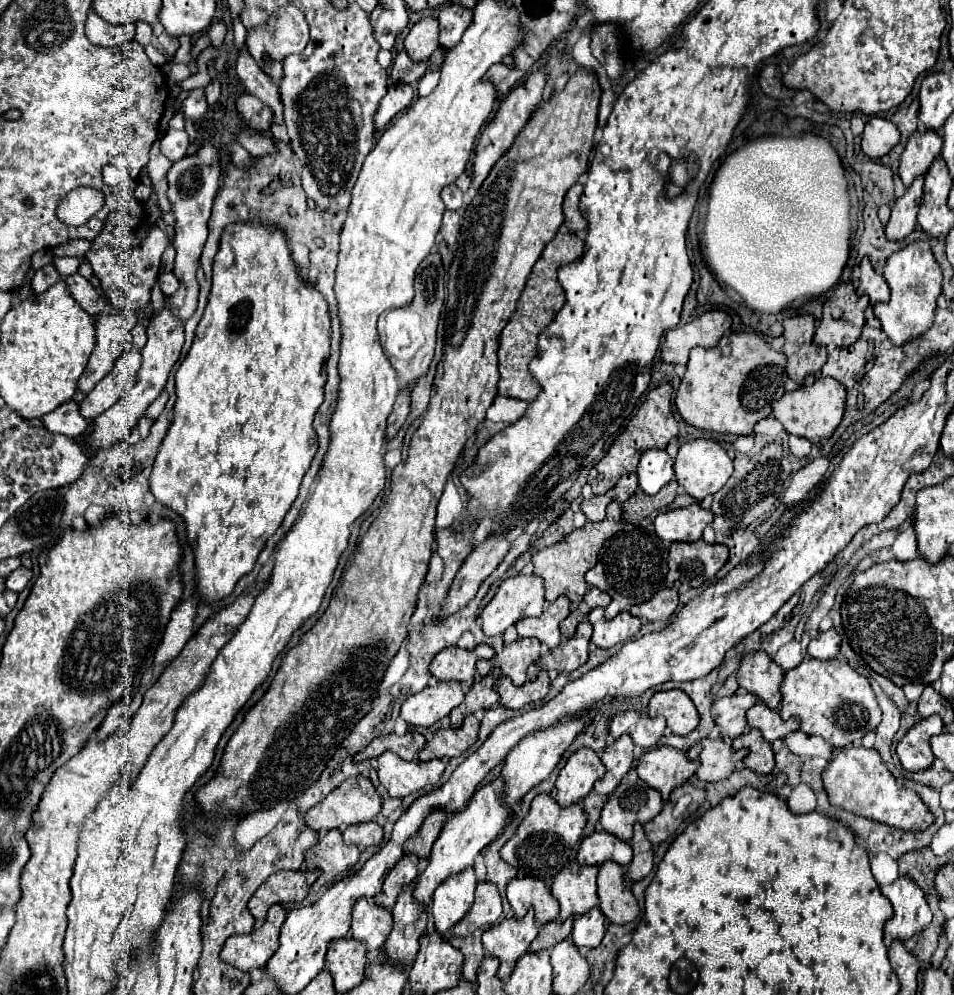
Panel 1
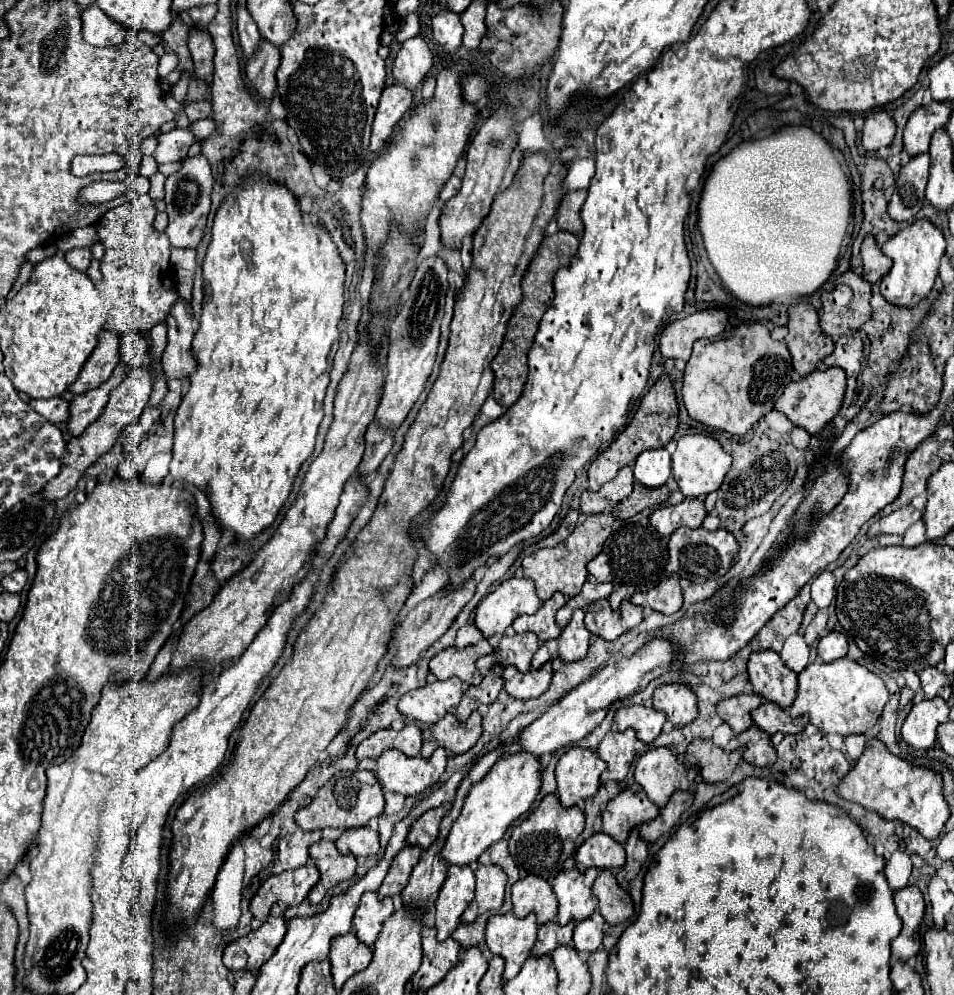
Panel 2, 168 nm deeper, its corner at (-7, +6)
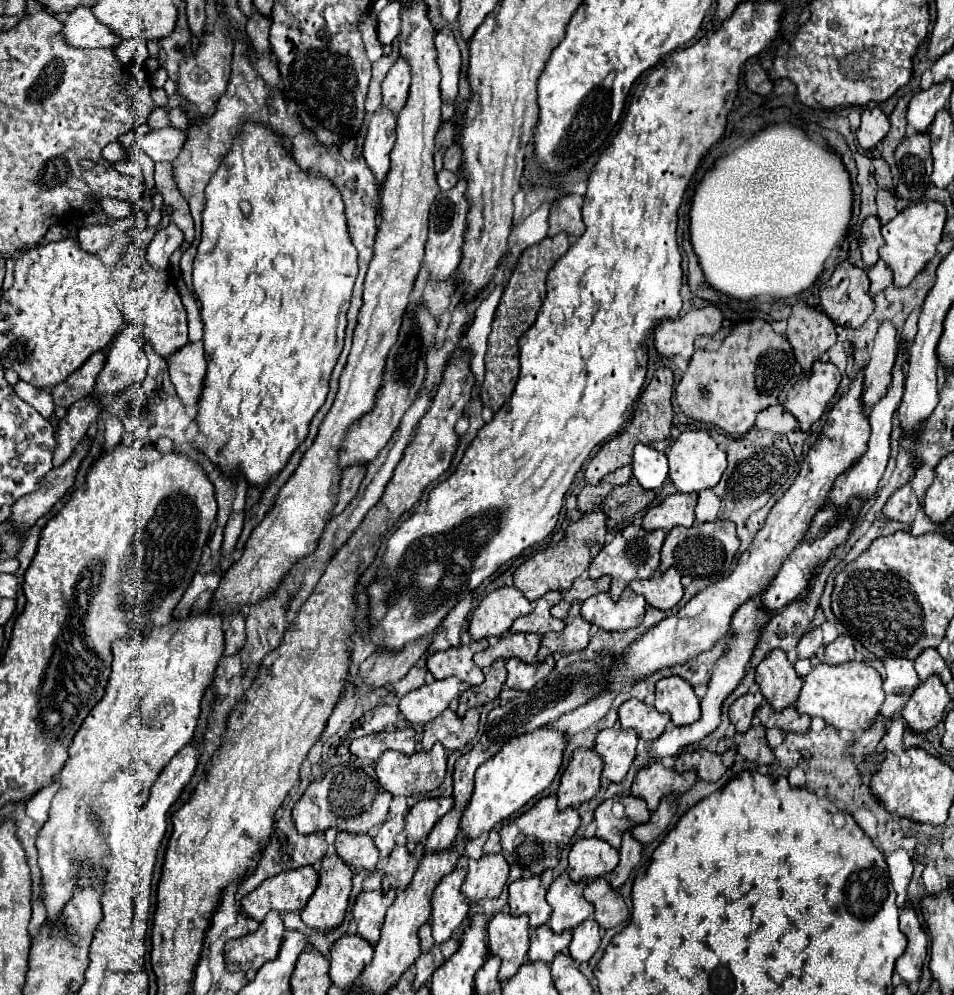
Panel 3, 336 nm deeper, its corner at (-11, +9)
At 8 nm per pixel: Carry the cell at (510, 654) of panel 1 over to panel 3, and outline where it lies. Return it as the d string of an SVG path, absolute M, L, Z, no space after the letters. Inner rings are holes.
M507 634L499 638L495 646L495 656L505 660L515 656L527 664L533 664L539 646L541 646L541 638L537 634Z

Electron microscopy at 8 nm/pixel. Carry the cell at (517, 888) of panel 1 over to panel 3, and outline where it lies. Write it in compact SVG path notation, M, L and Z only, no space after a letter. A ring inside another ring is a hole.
M537 876L531 878L519 878L509 884L509 908L513 916L527 914L529 926L537 928L541 924L549 922L549 916L553 908L545 900L547 890L543 888L541 880Z

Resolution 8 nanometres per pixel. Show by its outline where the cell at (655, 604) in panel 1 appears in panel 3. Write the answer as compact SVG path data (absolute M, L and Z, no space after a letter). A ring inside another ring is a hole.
M669 568L667 572L653 576L651 580L633 580L629 588L635 594L641 594L647 604L659 610L671 610L683 598L681 574L677 572L677 568Z

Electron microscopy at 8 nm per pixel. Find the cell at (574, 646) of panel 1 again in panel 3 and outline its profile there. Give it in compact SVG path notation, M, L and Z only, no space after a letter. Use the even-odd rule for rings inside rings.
M579 602L571 604L569 616L565 618L565 630L561 630L559 633L547 633L553 634L557 638L557 651L563 652L563 654L581 652L589 644L589 628L591 628L591 624L587 620L583 620L579 608L581 608Z

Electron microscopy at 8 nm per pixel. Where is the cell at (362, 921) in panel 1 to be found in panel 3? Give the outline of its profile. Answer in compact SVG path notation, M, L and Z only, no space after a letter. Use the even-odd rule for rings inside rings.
M381 890L361 892L353 904L353 918L357 922L357 932L365 940L379 940L379 932L385 920L387 908L395 900L395 890L383 894Z

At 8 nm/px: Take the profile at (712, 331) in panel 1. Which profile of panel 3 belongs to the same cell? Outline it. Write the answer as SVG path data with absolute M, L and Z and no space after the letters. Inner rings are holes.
M717 306L691 310L683 318L663 320L655 328L655 348L659 354L673 358L681 354L685 360L693 354L693 342L699 334L717 334L723 326L723 314Z

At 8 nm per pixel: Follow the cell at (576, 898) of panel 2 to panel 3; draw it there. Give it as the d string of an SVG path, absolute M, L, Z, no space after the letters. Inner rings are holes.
M561 874L553 880L551 888L547 890L547 902L553 906L553 914L549 926L553 932L563 932L567 928L579 926L583 920L593 916L593 904L585 900L583 890L589 880L573 882L569 874Z

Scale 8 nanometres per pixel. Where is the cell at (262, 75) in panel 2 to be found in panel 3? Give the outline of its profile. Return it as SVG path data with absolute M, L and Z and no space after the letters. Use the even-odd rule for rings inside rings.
M255 12L247 22L247 36L251 38L251 44L253 44L253 50L257 56L271 54L269 28L271 28L271 18L261 16L259 12Z

